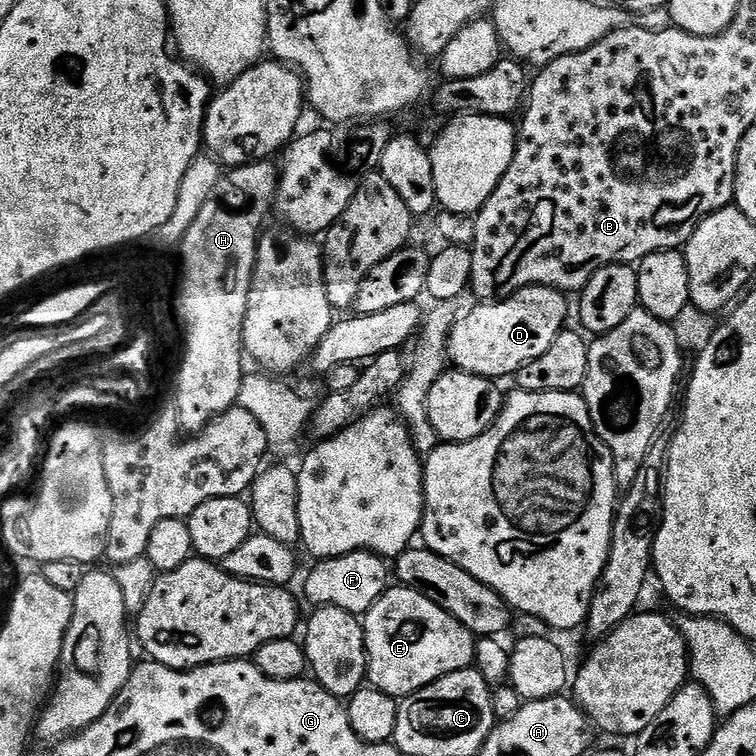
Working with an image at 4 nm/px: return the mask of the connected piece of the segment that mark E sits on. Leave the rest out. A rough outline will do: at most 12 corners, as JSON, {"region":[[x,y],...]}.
{"region":[[389,587],[362,623],[367,683],[409,696],[473,667],[477,637]]}

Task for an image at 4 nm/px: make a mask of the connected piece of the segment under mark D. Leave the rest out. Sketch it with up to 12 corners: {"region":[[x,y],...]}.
{"region":[[524,288],[448,335],[453,369],[511,377],[565,331],[569,297]]}

